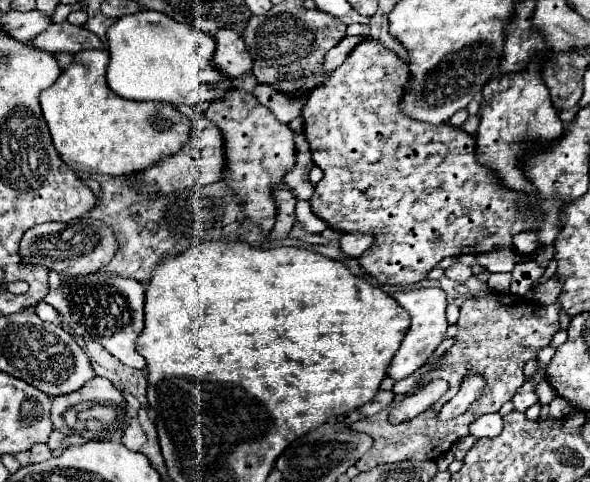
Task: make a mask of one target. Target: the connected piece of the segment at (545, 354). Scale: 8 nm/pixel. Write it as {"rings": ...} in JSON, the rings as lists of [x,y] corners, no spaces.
{"rings":[[[545,347],[545,349],[541,349],[541,351],[539,351],[539,355],[537,355],[537,359],[539,359],[539,371],[537,371],[535,379],[543,379],[545,367],[547,367],[547,363],[551,361],[553,353],[555,353],[555,349],[553,349],[553,347]]]}

